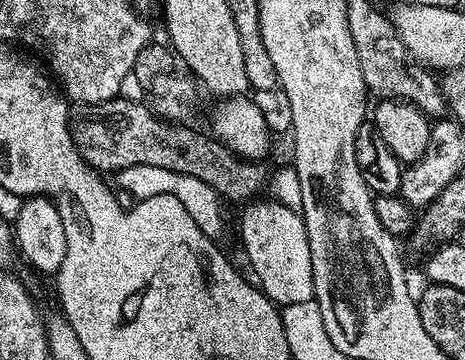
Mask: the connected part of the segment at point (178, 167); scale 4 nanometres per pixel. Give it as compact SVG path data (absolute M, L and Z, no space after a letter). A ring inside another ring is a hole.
M114 98L100 103L85 103L76 106L71 113L71 136L86 163L100 173L118 173L126 167L133 165L157 165L157 169L173 169L173 173L185 173L189 177L197 177L205 181L224 200L256 198L259 190L264 190L265 175L258 162L240 159L233 154L224 143L210 134L202 135L194 131L193 126L184 125L182 122L168 122L160 118L146 102L134 103L129 99Z

